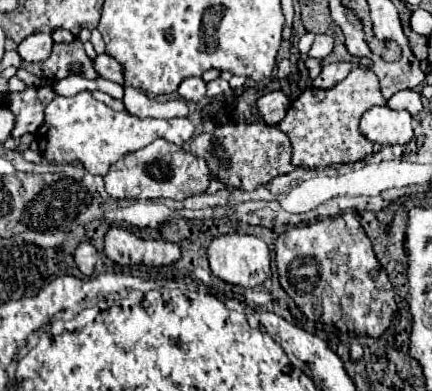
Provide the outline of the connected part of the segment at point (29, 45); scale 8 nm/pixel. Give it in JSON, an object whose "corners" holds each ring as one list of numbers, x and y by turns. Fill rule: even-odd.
{"corners":[[36,33,18,45,18,53,26,61,44,61,52,53,52,37,46,33]]}

